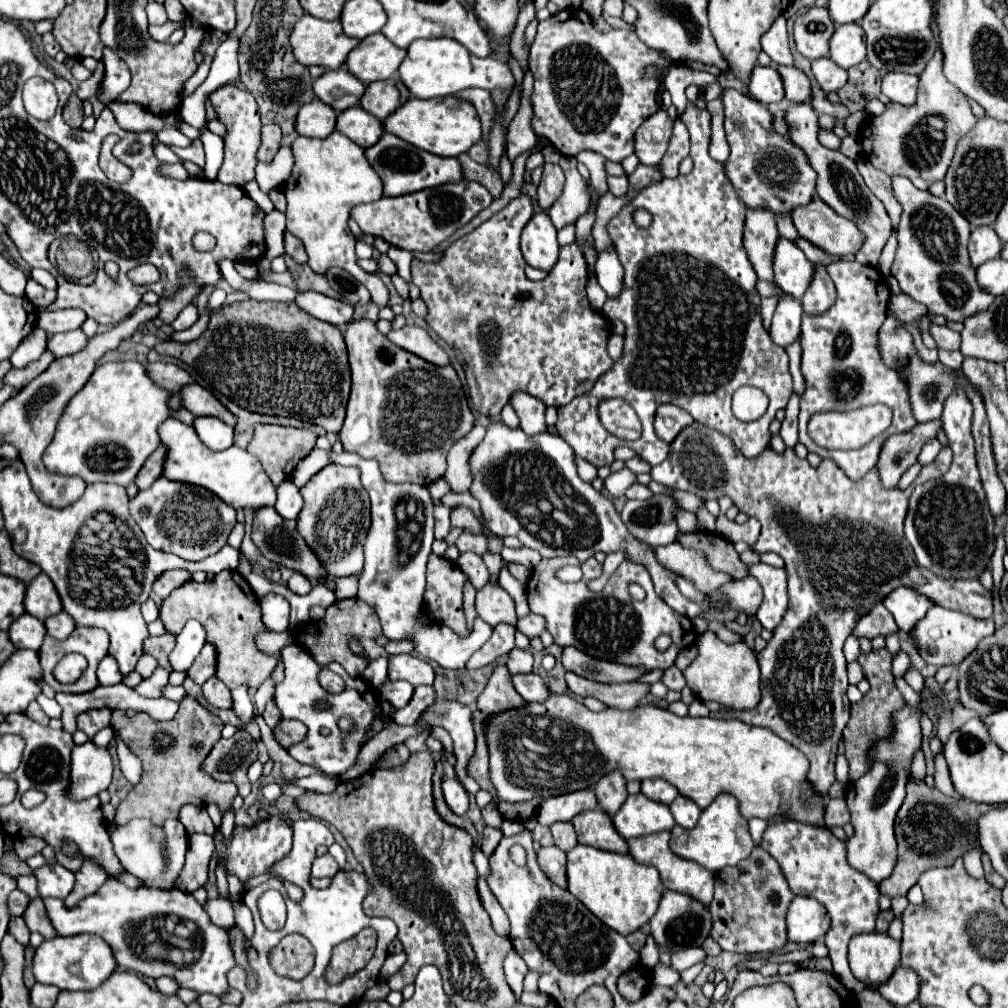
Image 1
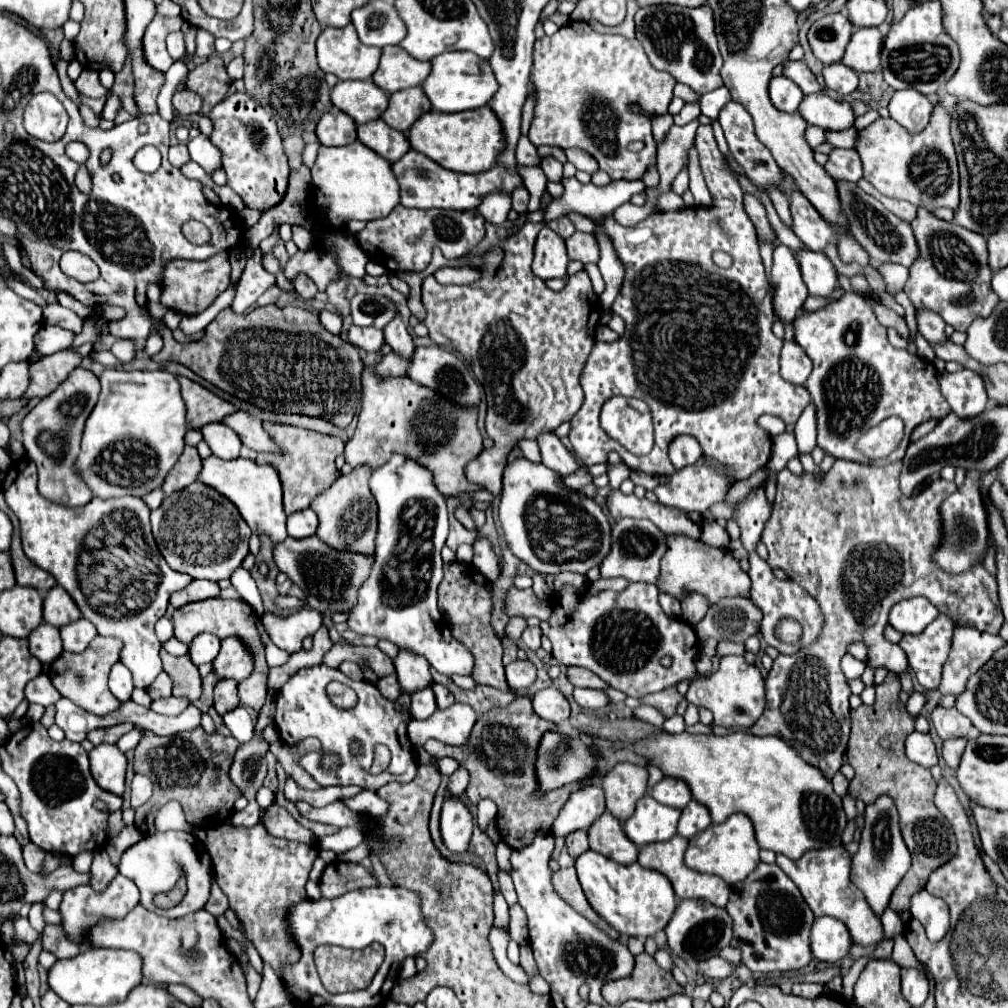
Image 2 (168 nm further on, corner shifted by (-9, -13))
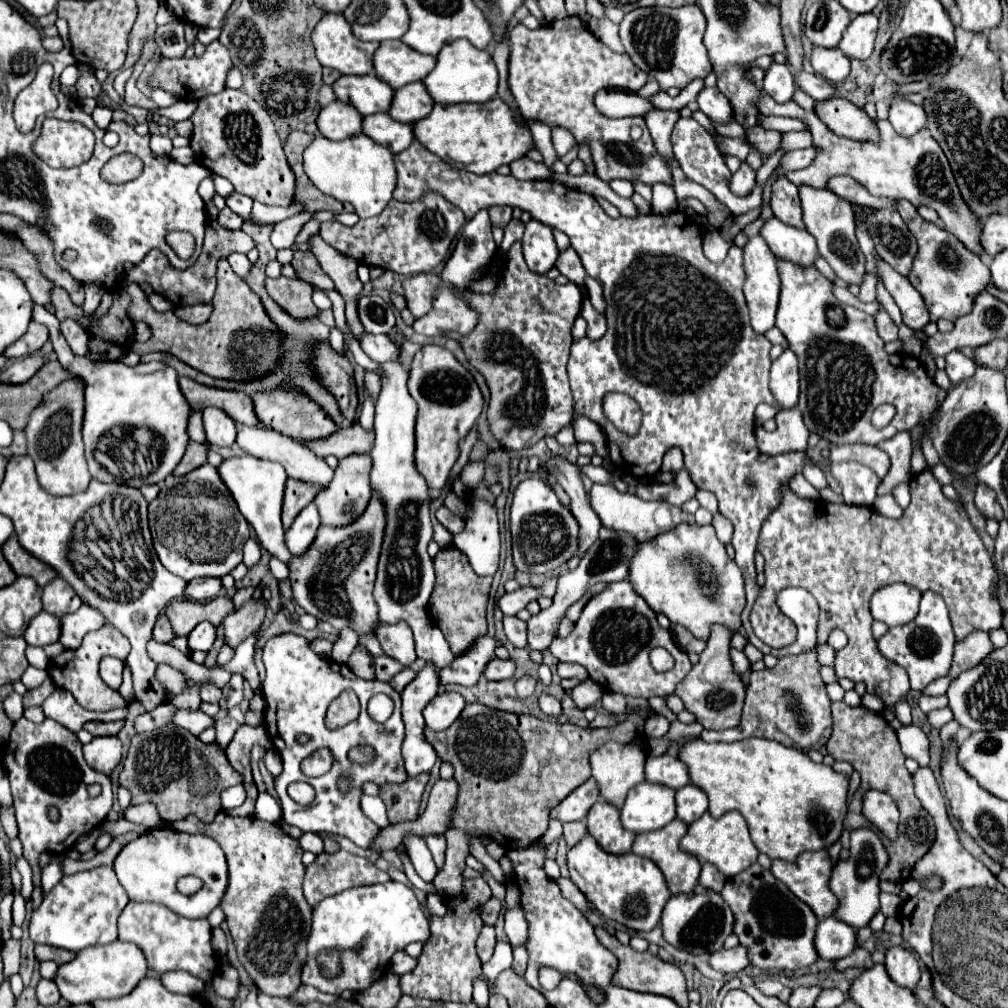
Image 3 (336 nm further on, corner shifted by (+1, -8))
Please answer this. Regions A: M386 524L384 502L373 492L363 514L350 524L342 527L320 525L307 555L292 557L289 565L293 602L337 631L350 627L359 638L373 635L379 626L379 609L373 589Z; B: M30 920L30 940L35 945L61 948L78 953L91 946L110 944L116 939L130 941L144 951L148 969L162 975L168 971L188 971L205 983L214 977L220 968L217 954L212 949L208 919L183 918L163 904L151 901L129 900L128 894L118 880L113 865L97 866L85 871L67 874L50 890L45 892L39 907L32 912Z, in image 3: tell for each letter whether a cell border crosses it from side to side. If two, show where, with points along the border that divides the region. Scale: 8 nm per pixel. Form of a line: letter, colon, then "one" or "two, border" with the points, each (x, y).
A: one
B: two, border (129, 900), (116, 918), (118, 938)

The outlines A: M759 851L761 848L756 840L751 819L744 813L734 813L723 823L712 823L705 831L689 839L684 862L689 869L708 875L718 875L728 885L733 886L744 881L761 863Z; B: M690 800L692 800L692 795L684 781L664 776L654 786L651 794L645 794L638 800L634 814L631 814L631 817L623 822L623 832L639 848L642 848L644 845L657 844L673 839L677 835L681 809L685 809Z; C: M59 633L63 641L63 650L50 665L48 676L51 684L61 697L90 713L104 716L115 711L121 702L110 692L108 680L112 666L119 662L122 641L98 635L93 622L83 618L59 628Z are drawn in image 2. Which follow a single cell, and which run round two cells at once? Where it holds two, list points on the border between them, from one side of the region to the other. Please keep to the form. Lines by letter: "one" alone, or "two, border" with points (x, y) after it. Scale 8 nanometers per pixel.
A: one
B: two, border (650, 796), (665, 804), (680, 810)
C: two, border (97, 634), (80, 652), (63, 650)

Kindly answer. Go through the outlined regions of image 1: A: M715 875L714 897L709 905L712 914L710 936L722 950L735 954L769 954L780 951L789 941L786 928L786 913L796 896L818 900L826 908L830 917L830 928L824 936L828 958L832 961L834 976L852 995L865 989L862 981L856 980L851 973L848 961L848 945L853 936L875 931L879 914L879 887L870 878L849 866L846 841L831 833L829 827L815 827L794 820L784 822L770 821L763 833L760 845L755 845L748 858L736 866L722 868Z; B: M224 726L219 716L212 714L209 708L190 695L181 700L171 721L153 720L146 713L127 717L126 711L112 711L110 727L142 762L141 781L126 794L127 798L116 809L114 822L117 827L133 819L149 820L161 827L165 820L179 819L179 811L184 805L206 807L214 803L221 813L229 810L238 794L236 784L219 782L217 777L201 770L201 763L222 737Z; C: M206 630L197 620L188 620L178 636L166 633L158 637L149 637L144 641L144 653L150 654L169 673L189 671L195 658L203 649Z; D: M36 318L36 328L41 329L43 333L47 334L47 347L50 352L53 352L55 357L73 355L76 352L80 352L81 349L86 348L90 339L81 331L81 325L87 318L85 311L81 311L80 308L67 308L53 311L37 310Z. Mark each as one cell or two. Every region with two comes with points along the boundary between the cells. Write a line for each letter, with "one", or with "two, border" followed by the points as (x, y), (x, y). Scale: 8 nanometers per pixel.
A: two, border (760, 844), (777, 862), (789, 889), (795, 897)
B: one
C: two, border (176, 637), (174, 648), (168, 655), (168, 662), (174, 670)
D: two, border (80, 329), (55, 333), (47, 338)

